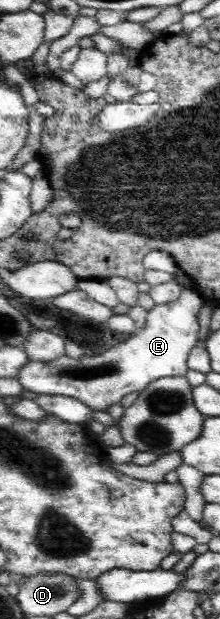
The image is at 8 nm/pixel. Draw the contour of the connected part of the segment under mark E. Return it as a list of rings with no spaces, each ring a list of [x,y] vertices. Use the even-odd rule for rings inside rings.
[[[184,286],[180,298],[167,305],[155,306],[148,311],[147,324],[142,329],[132,334],[132,337],[119,342],[118,345],[96,356],[84,356],[80,359],[72,359],[66,354],[58,356],[48,363],[30,360],[23,368],[19,369],[17,379],[22,386],[24,394],[29,395],[63,395],[79,399],[90,409],[106,409],[112,403],[118,403],[124,395],[132,391],[142,391],[149,382],[160,377],[185,376],[187,372],[186,357],[188,351],[198,342],[198,316],[201,305],[204,303],[198,290]]]

